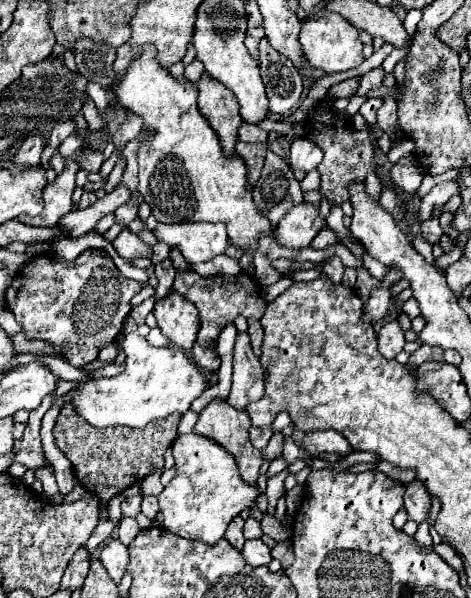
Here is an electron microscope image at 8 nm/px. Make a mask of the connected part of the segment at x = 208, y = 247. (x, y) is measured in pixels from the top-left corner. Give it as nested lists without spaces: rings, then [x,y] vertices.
[[[158,223],[154,233],[160,241],[170,247],[176,245],[188,263],[204,263],[222,255],[226,247],[230,247],[230,239],[226,227],[222,223],[180,223],[180,225],[164,225]]]

